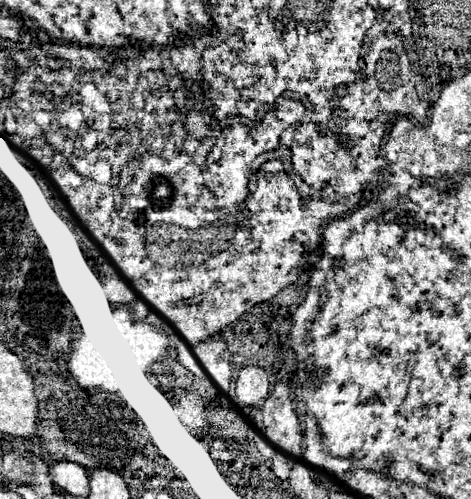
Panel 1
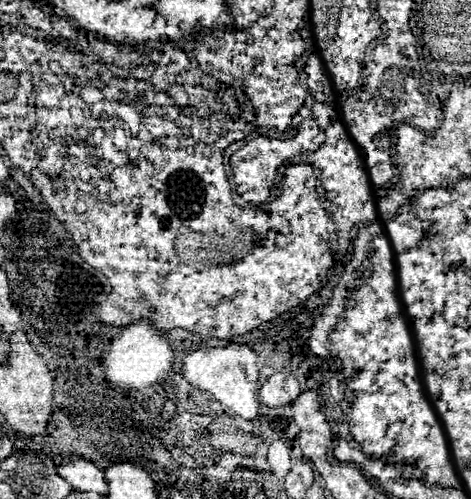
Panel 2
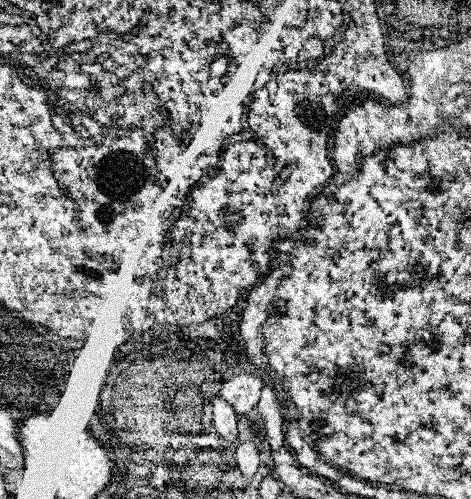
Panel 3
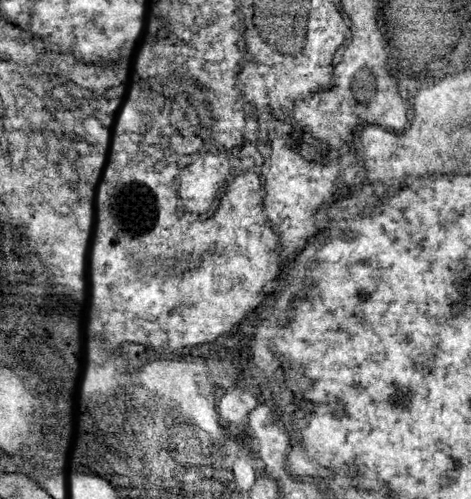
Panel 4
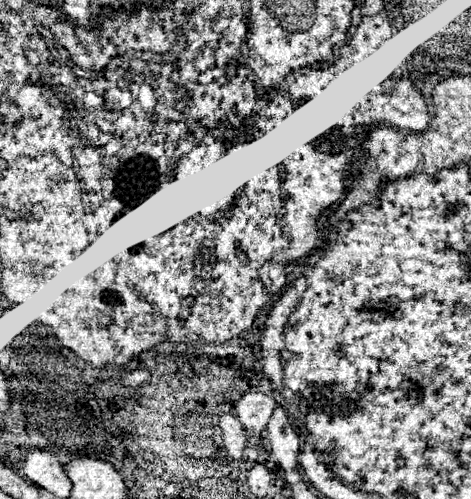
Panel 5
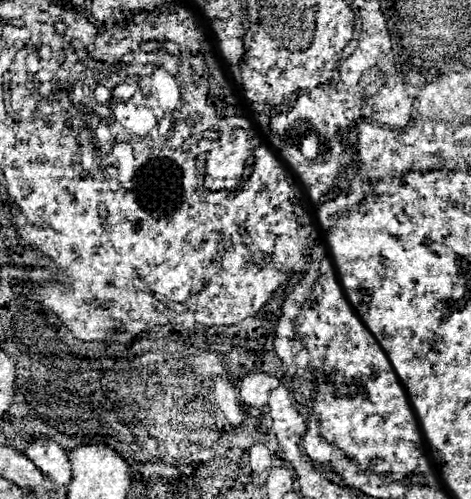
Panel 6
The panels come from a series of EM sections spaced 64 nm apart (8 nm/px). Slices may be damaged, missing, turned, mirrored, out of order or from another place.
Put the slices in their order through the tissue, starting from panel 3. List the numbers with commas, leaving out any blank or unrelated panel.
3, 5, 6, 4, 2, 1

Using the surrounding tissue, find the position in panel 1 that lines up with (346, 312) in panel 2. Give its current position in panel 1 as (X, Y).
(316, 306)

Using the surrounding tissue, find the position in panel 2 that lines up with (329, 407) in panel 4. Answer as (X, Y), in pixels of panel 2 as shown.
(374, 398)

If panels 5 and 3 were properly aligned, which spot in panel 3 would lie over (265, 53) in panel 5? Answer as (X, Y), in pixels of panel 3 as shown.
(249, 43)

